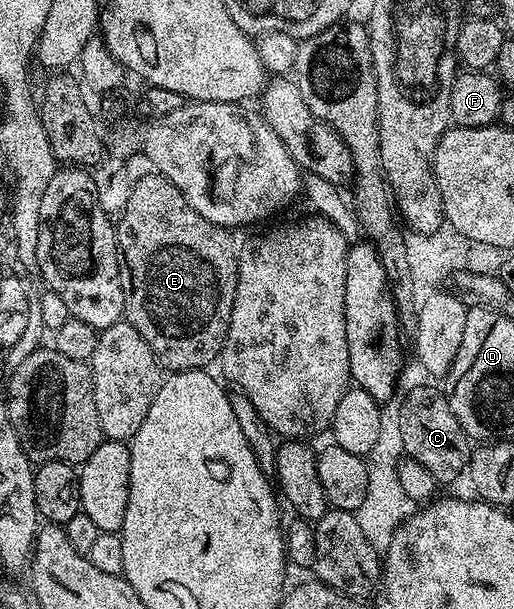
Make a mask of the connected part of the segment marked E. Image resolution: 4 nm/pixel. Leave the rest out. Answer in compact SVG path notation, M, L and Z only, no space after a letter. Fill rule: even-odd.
M157 174L149 175L140 177L136 182L135 180L133 181L127 205L124 206L121 215L116 220L122 293L124 294L124 306L122 307L124 320L125 323L131 324L136 329L140 334L140 338L144 338L144 342L148 342L148 346L154 351L154 356L158 359L159 368L170 374L202 370L210 366L206 364L212 363L213 360L215 363L222 355L222 347L226 341L228 326L232 318L232 306L236 298L239 249L234 248L234 240L230 237L233 235L227 229L218 224L208 222L208 218L202 217L201 214L196 214L196 210L192 210L192 206L188 206L188 198L184 198L184 194L180 194L180 190L176 190L176 186L171 180L165 180L163 176Z

